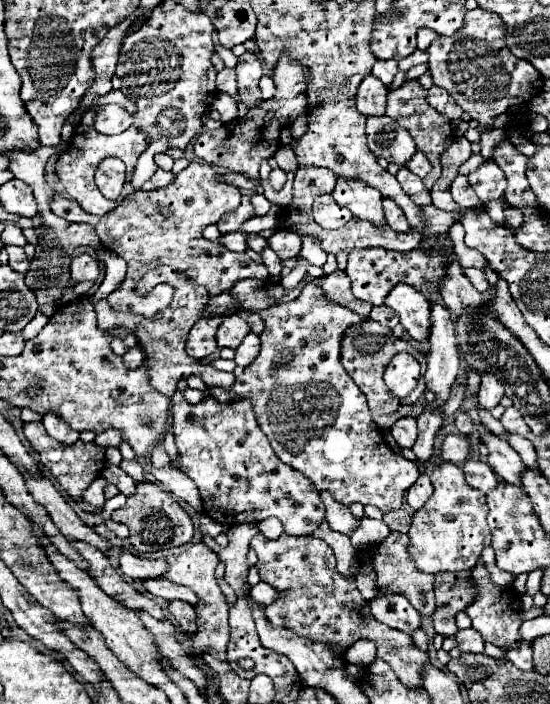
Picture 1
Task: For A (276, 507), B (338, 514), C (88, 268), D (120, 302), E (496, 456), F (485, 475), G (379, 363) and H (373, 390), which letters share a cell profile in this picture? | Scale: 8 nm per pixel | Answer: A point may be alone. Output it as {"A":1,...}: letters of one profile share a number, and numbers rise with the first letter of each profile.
{"A":1,"B":2,"C":3,"D":4,"E":5,"F":6,"G":7,"H":7}

